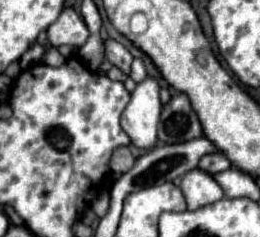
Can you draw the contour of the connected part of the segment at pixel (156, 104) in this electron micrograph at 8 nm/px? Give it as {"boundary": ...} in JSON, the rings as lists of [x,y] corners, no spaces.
{"boundary":[[[146,78],[136,84],[132,100],[122,114],[122,128],[136,148],[148,150],[156,144],[160,110],[162,104],[158,98],[158,82],[154,78]]]}

